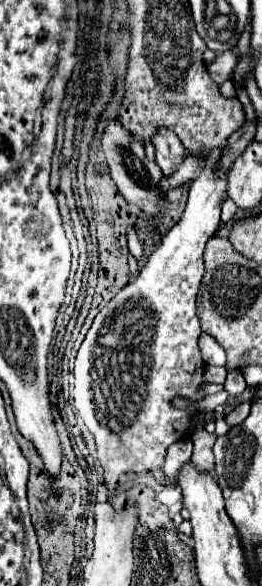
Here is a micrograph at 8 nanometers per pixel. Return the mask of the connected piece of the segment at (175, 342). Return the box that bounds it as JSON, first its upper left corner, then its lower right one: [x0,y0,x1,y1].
[73,152,229,490]

